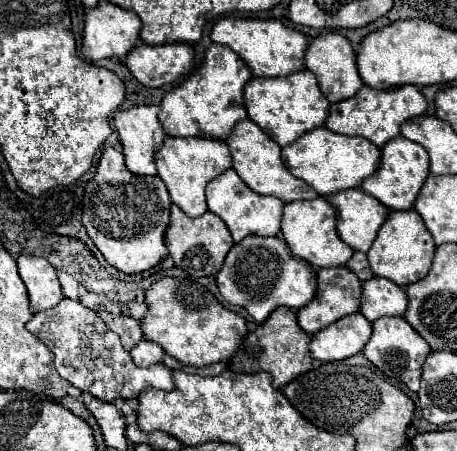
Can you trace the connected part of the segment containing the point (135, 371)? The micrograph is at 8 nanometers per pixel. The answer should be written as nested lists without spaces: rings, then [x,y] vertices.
[[[63,299],[53,309],[35,313],[27,323],[27,331],[31,331],[53,351],[55,369],[65,381],[83,393],[91,393],[99,401],[113,403],[115,399],[135,399],[147,387],[163,391],[173,391],[175,387],[173,375],[163,363],[153,367],[135,367],[131,355],[121,347],[117,335],[105,327],[95,311],[83,307],[79,301]]]

